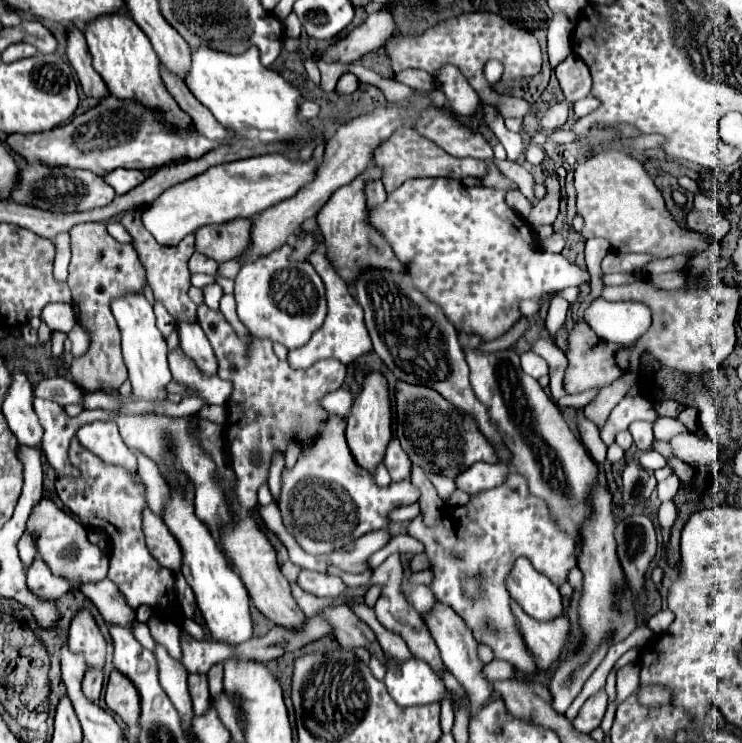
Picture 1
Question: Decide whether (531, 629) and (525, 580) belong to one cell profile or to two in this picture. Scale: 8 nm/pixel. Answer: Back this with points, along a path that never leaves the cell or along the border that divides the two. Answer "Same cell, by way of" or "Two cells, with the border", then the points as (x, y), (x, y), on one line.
Two cells, with the border (513, 601), (518, 602), (528, 616), (540, 622), (549, 622), (564, 614)

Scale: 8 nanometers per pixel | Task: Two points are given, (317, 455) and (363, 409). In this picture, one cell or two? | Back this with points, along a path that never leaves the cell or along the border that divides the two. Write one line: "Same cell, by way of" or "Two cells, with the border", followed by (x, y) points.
Two cells, with the border (346, 419), (345, 435), (348, 446), (352, 451), (353, 459), (356, 459), (356, 462), (362, 468), (365, 468), (365, 471), (373, 473)

